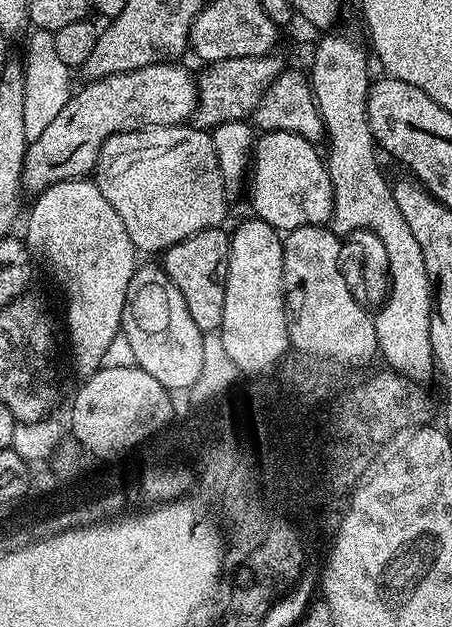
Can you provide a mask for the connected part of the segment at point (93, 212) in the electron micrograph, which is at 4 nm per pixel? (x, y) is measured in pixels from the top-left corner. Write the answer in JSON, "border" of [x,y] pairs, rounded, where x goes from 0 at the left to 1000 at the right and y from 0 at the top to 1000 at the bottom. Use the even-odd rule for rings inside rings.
{"border":[[[170,285],[119,292],[73,319],[62,340],[64,399],[91,404],[124,427],[133,448],[142,453],[142,467],[150,472],[150,544],[159,549],[159,576],[192,604],[228,581],[235,553],[246,542],[268,536],[265,510],[274,501],[274,485],[283,475],[283,453],[305,427],[305,399],[301,389],[279,375],[279,356],[261,349],[261,337],[235,324],[235,311],[217,305],[210,287]]]}

